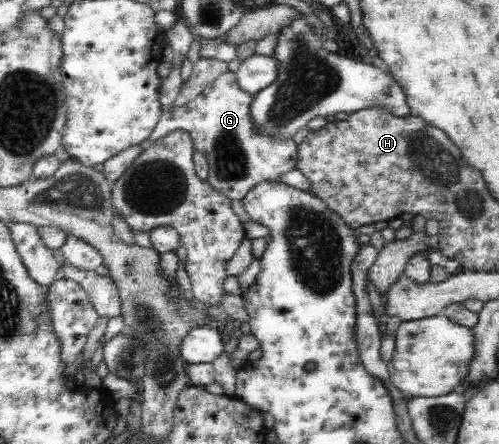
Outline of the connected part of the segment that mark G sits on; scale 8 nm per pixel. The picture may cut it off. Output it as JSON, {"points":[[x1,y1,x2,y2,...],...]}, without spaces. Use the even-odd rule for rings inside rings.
{"points":[[235,73,219,75,200,95,179,108,165,110,160,116,150,137,141,143,143,149,150,146,166,133,176,129,187,131,195,150,206,155,209,164,207,181,230,201,243,201,255,185,262,182,278,182,280,176,295,169,297,147,292,138,280,141,278,138,258,134,250,120,252,95,238,90]]}

